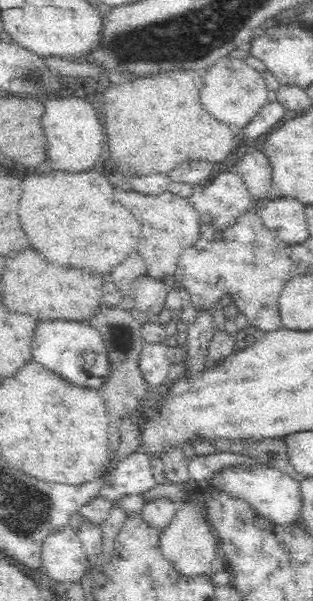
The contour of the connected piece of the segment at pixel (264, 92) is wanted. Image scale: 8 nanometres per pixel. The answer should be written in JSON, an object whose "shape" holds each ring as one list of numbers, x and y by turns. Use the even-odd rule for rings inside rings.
{"shape":[[221,57,205,76,205,86,201,90,203,106,213,114,217,120,243,129,258,115,259,110,268,103,269,88,265,77,259,70,255,70,245,59]]}

